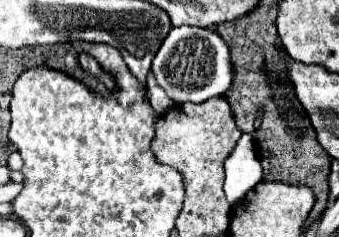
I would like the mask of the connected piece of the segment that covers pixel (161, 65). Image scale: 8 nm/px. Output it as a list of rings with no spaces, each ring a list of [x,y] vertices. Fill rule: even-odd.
[[[179,26],[169,32],[161,44],[151,70],[159,86],[173,98],[173,102],[205,102],[213,96],[223,96],[233,82],[233,66],[227,42],[211,28]]]

